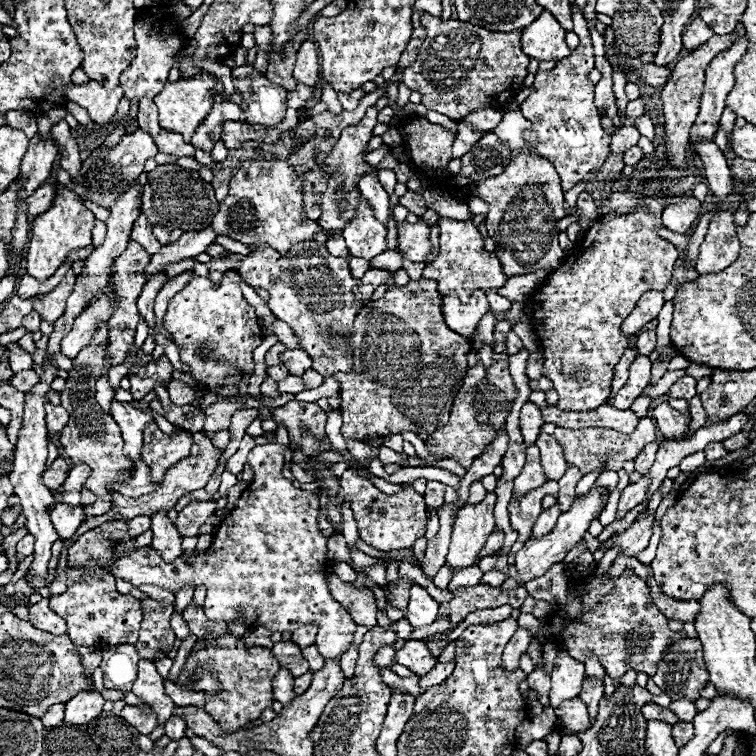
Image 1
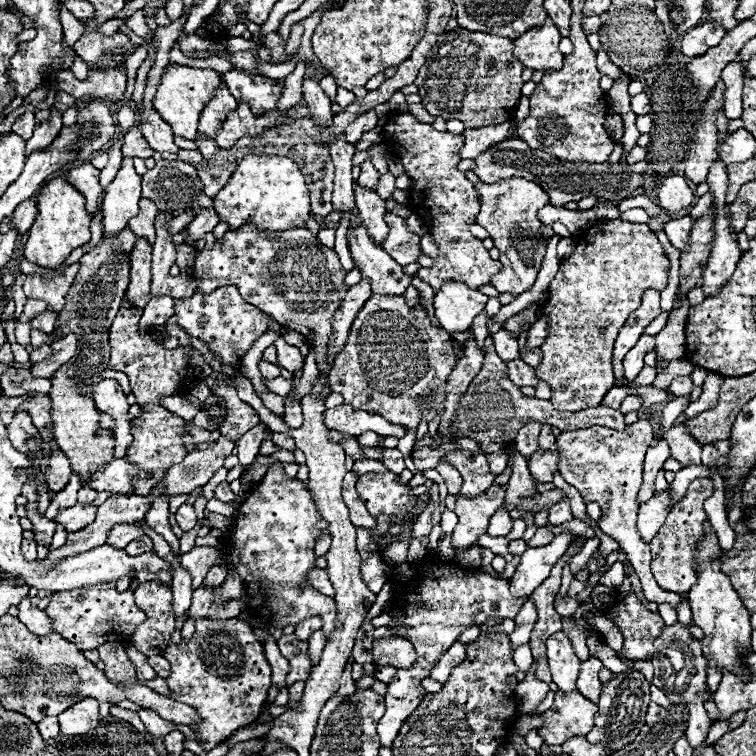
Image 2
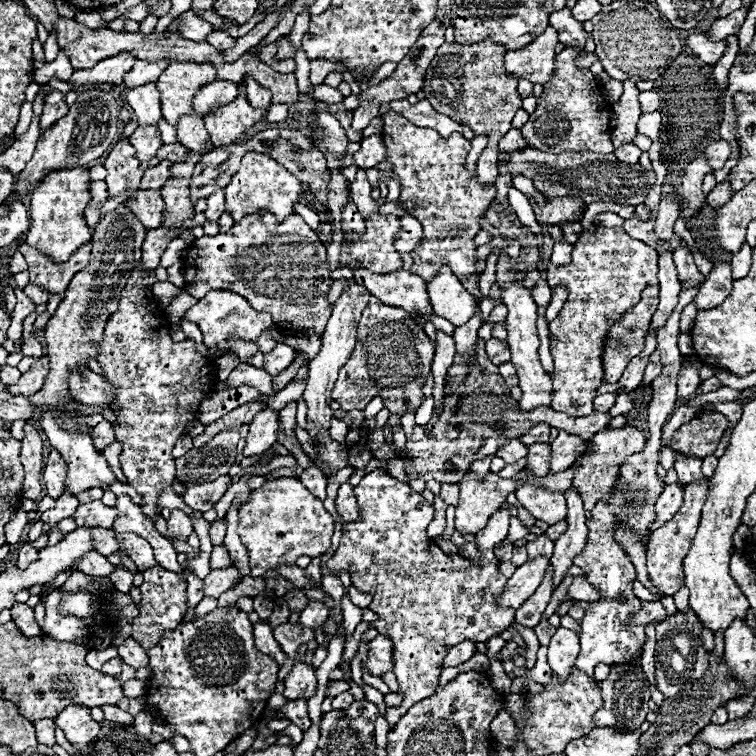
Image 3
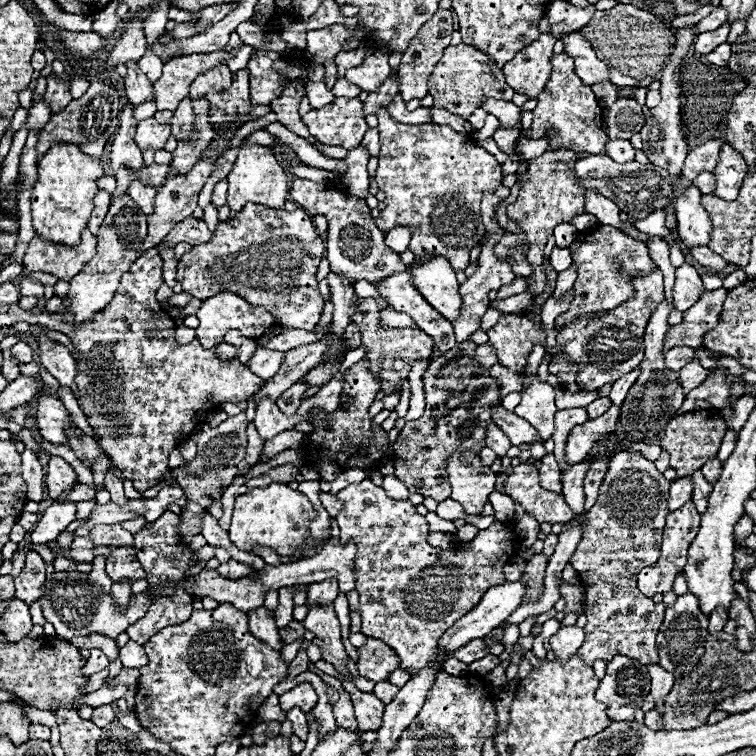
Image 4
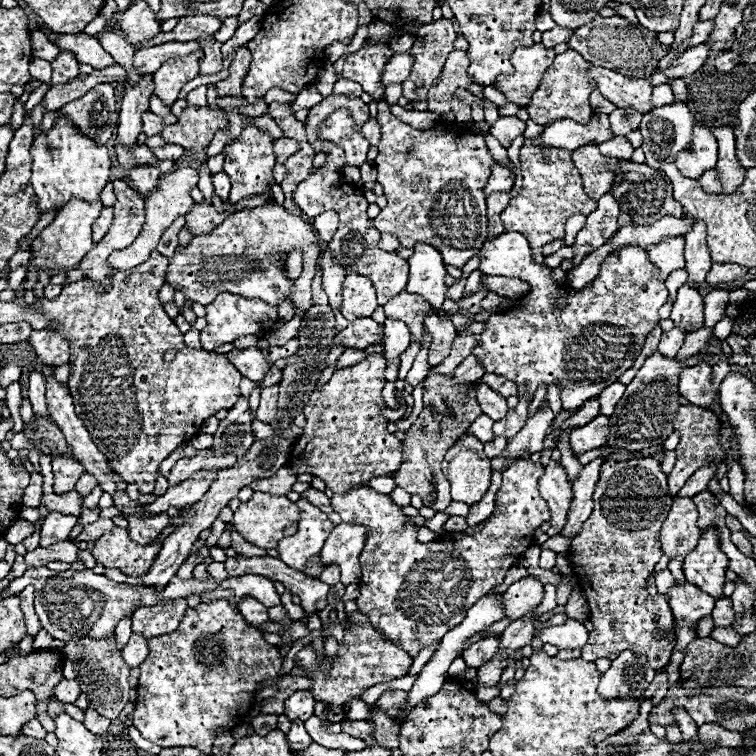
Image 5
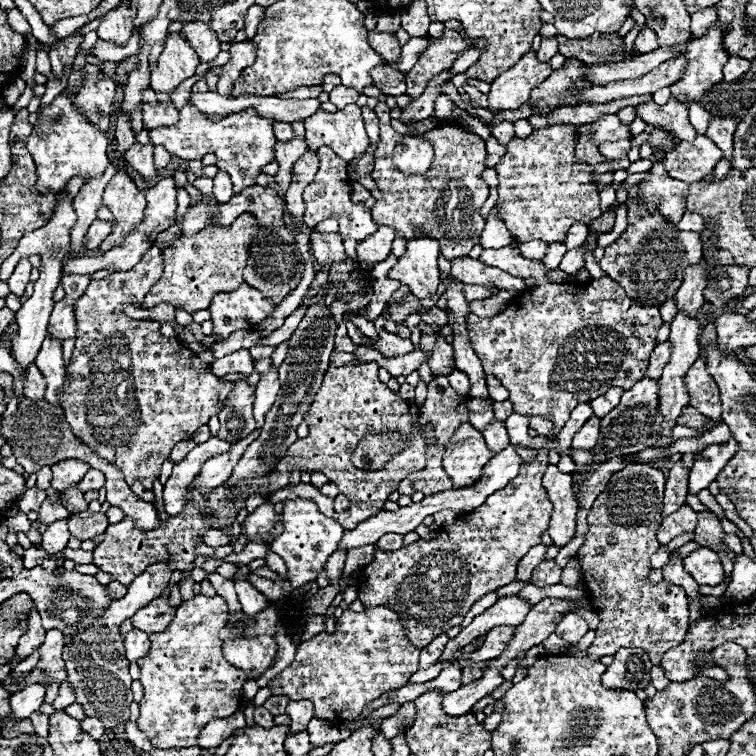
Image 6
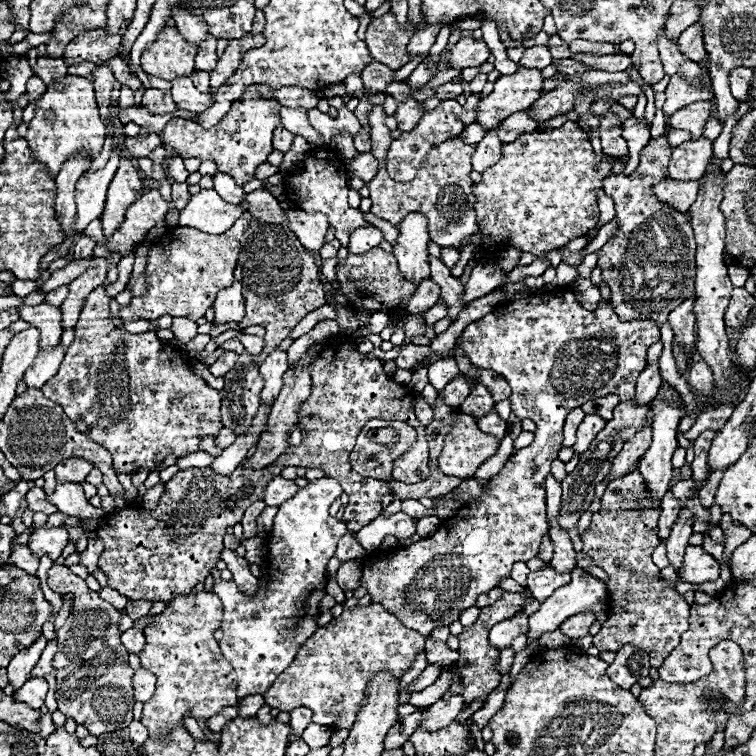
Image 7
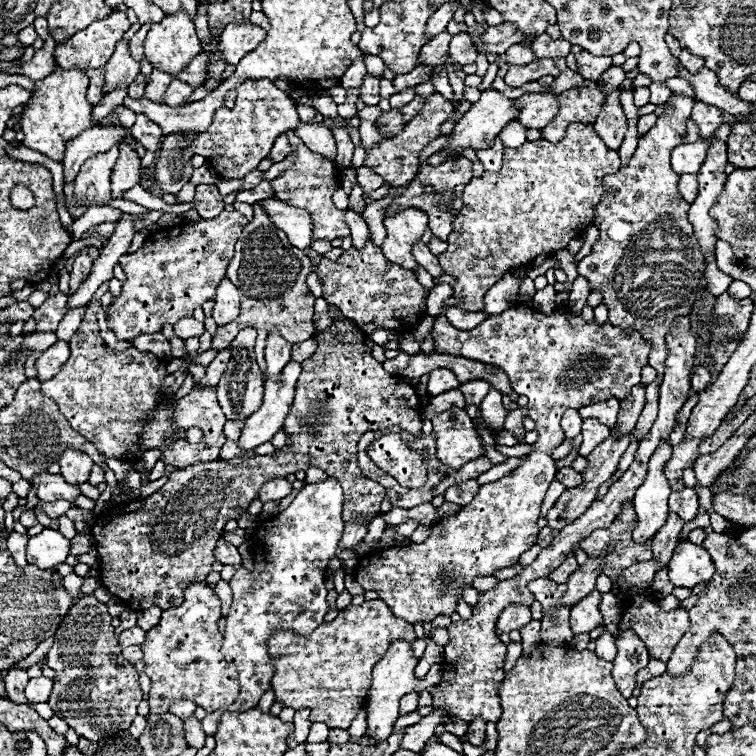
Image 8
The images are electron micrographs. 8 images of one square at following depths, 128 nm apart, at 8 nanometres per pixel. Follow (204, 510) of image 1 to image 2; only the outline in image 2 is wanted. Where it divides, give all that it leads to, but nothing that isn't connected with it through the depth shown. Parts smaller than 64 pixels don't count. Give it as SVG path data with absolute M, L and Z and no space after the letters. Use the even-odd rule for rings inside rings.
M182 504L182 506L178 508L178 512L176 512L176 522L178 522L178 526L180 526L184 532L192 530L192 528L198 524L198 516L196 516L194 506Z

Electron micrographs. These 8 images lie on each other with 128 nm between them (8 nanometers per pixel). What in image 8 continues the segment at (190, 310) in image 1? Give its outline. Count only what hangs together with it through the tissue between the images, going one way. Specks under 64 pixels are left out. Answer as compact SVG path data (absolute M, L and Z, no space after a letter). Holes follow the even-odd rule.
M222 280L216 288L212 318L216 320L218 326L224 326L224 324L232 322L238 316L238 312L240 312L238 290L230 280Z

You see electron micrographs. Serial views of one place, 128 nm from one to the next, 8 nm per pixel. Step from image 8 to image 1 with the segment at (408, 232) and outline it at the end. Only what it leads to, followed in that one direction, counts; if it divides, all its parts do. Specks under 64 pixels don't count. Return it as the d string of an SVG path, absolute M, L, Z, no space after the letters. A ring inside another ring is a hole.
M472 292L468 298L468 304L462 304L456 294L442 296L442 316L448 328L458 332L460 336L470 338L476 324L482 320L482 316L490 310L486 302L484 292Z

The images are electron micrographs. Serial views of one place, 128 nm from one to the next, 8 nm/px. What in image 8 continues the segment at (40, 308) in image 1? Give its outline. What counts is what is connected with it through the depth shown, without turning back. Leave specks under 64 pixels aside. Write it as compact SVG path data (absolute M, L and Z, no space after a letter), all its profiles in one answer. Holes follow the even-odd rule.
M112 146L108 152L86 160L74 180L74 194L80 200L84 200L86 188L88 184L92 184L96 188L96 200L108 202L110 200L110 172L116 160L118 160L118 146Z

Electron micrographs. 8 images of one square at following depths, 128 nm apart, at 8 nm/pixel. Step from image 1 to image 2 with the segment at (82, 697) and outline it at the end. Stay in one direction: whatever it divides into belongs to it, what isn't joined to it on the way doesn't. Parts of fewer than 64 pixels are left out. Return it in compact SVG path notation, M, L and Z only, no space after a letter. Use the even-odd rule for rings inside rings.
M86 698L70 706L58 716L60 732L66 736L88 734L98 724L98 702L94 698Z

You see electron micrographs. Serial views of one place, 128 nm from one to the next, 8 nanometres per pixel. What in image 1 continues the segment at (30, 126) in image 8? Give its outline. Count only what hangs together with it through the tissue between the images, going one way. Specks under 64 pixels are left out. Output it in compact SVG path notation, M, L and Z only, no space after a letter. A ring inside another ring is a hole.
M56 184L56 190L58 192L56 200L52 202L52 208L48 208L44 214L32 220L32 236L26 252L26 270L30 276L34 276L40 282L48 280L72 250L86 248L92 242L90 232L96 220L94 214L78 198L78 194L74 194L62 184Z

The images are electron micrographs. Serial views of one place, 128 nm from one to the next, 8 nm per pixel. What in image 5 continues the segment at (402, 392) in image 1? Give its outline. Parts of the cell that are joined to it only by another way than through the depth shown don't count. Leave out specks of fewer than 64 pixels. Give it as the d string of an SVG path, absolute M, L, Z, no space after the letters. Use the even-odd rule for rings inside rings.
M350 272L346 280L342 282L342 316L346 320L356 320L370 316L376 310L376 298L374 288L370 286L370 280ZM400 292L400 296L394 296L392 300L388 300L388 304L384 304L386 316L392 320L402 320L406 322L406 326L410 328L410 334L416 336L418 340L422 338L422 322L424 316L428 312L432 312L428 308L428 304L424 304L424 298L420 296L412 296L410 292Z

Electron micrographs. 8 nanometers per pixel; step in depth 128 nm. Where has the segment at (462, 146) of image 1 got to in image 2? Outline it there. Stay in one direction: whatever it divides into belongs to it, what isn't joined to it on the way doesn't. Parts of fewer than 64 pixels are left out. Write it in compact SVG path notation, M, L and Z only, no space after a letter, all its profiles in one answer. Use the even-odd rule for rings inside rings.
M508 122L500 126L486 126L482 130L464 130L465 142L460 150L462 159L475 159L484 150L492 148L492 144L500 144L500 140L514 138L514 126Z

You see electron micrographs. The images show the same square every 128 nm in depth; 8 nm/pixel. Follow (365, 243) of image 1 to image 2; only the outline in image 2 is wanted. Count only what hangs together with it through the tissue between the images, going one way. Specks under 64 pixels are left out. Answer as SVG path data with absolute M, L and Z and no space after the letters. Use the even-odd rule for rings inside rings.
M356 184L356 206L358 206L358 214L364 220L364 226L368 230L368 234L372 236L372 240L376 244L380 244L384 240L384 236L388 234L388 226L384 222L384 200L370 188L358 186Z

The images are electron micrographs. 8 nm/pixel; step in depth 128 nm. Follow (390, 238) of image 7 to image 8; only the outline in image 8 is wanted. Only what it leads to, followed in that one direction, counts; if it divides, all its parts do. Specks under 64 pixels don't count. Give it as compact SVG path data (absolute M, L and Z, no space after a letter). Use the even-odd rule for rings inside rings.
M356 183L353 188L353 191L349 196L349 209L353 210L354 212L360 215L363 214L366 207L363 194L364 192L361 186L358 183Z

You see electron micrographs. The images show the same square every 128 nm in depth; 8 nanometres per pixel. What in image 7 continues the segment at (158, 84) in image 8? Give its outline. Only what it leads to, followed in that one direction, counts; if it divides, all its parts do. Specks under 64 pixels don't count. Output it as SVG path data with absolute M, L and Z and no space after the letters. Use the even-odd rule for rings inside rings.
M146 88L142 104L144 104L144 108L148 108L152 112L158 112L158 114L168 114L168 112L176 110L176 104L172 102L170 94L162 92L162 90L156 90L156 88Z

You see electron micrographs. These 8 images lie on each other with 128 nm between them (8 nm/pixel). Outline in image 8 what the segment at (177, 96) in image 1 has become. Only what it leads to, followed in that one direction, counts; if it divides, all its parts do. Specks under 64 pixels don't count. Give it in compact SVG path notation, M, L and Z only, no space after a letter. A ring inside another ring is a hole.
M188 12L166 14L162 22L152 24L144 42L144 52L152 66L168 74L178 74L196 54L202 52Z

